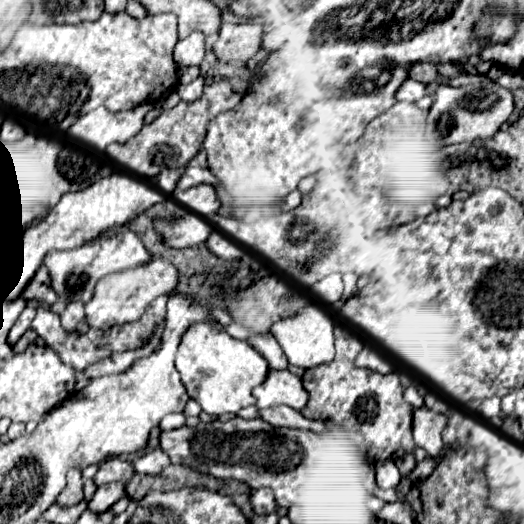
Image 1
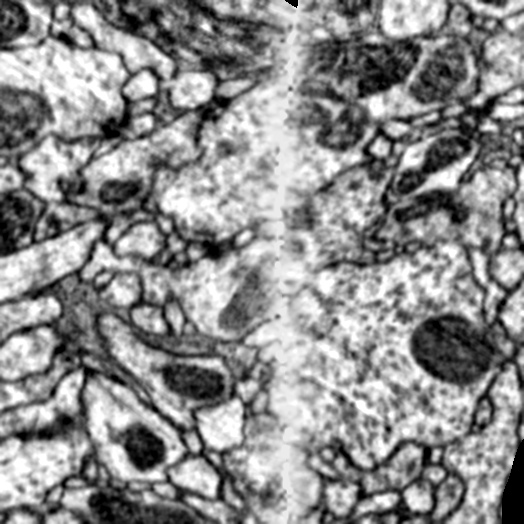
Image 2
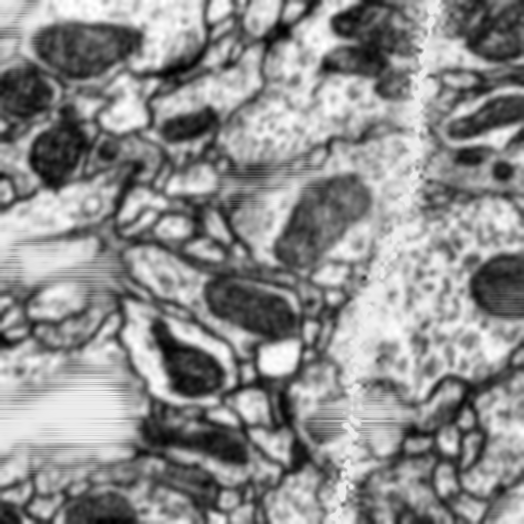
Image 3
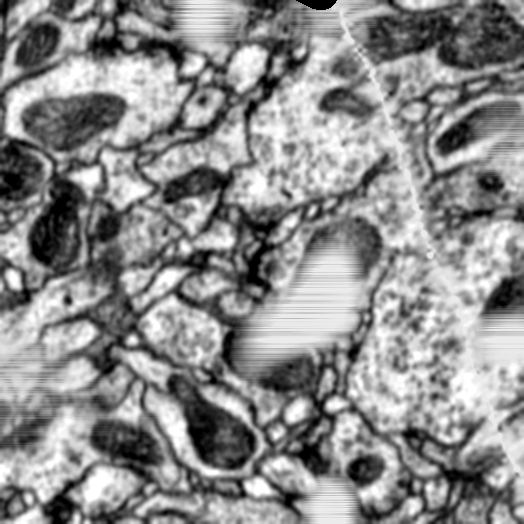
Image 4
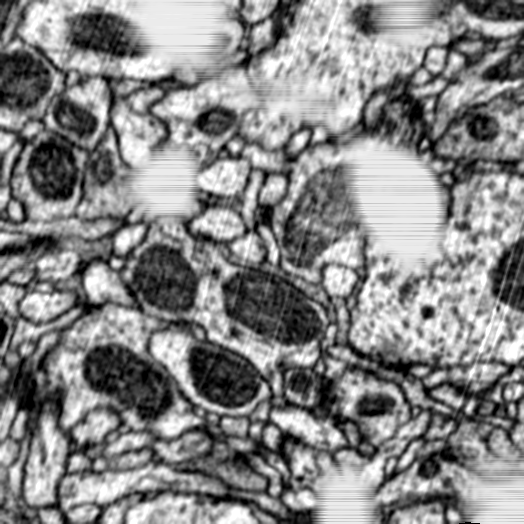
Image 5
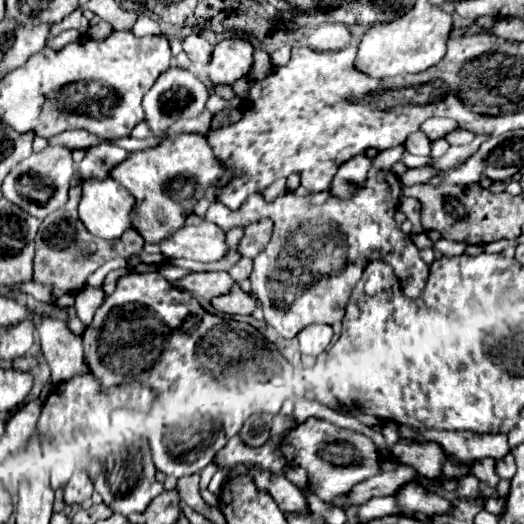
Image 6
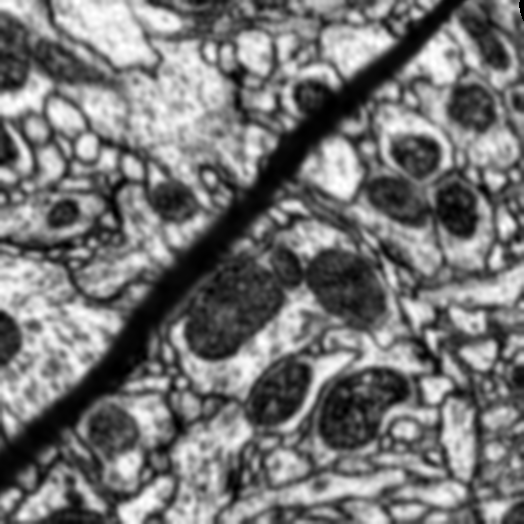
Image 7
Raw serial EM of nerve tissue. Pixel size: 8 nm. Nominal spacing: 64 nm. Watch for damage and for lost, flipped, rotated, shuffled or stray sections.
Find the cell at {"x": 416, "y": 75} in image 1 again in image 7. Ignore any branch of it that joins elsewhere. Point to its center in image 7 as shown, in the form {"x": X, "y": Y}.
{"x": 38, "y": 130}

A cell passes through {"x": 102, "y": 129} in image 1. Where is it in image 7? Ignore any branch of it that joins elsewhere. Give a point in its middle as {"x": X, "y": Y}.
{"x": 332, "y": 167}

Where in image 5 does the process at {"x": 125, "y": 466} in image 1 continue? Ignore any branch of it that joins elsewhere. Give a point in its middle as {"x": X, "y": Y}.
{"x": 125, "y": 462}

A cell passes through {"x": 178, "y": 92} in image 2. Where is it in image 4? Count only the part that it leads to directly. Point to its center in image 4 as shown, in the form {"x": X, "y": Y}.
{"x": 249, "y": 65}

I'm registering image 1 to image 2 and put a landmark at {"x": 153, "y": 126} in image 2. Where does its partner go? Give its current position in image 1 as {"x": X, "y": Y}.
{"x": 207, "y": 88}

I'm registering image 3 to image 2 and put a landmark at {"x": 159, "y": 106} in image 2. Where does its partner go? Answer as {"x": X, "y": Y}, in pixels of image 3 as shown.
{"x": 229, "y": 36}

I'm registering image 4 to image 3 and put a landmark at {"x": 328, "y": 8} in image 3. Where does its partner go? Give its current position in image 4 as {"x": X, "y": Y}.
{"x": 312, "y": 56}

